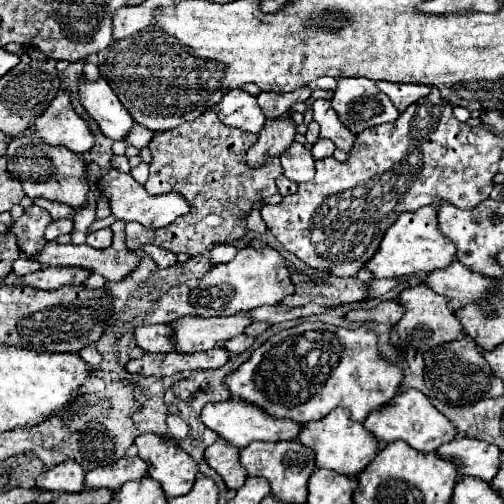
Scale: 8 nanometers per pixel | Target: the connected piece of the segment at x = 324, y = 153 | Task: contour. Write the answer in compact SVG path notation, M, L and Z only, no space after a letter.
M319 138L319 140L313 144L311 154L313 154L313 158L327 158L327 156L333 154L333 150L335 150L335 144L333 144L331 140Z

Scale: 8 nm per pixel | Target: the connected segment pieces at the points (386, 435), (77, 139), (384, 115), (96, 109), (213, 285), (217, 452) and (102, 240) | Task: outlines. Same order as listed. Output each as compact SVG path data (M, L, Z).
M403 390L389 404L373 410L363 426L379 440L379 442L397 442L403 440L411 448L419 452L435 452L441 444L451 442L455 438L455 426L429 402L429 398L419 390Z
M69 90L59 92L47 110L31 120L29 130L39 134L45 144L65 146L77 154L89 152L95 144L95 134L89 122L75 112Z
M339 78L331 100L339 120L355 134L365 128L395 122L399 110L369 78Z
M81 80L81 102L89 116L97 120L101 132L111 140L125 140L135 126L129 110L119 102L115 92L105 80L85 82Z
M245 246L235 254L231 262L213 266L213 270L199 280L197 288L193 288L189 294L189 304L201 318L231 316L241 310L253 310L263 304L279 304L295 290L289 280L289 272L291 270L285 266L283 256L277 250L265 248L259 252Z
M217 438L207 450L205 450L205 462L223 478L225 486L229 490L237 490L245 484L247 474L243 474L243 468L239 466L239 450L223 438Z
M103 228L103 230L91 232L87 236L87 244L91 244L93 248L109 248L111 246L111 238L113 238L111 228Z

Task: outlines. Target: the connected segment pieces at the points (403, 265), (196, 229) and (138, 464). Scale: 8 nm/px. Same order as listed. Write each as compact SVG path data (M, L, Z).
M423 206L415 212L405 212L397 218L397 222L385 232L375 256L369 262L365 262L363 268L369 270L375 278L393 278L393 276L411 276L411 274L417 274L417 272L431 272L431 270L449 266L453 260L455 260L455 244L437 230L435 208L433 206Z
M207 110L191 122L165 132L155 132L151 150L151 174L145 184L149 194L163 194L169 190L181 192L189 204L191 212L177 218L175 222L149 230L139 222L125 224L125 244L127 252L145 244L163 246L175 254L183 252L187 256L203 254L217 244L231 244L247 234L247 216L259 198L269 198L277 194L275 180L283 174L279 158L269 158L259 168L251 168L245 160L247 152L247 132L227 126L219 120L215 110Z
M135 456L135 458L121 458L119 462L113 462L111 466L95 468L85 474L85 488L109 488L119 490L129 480L141 480L147 476L147 464Z

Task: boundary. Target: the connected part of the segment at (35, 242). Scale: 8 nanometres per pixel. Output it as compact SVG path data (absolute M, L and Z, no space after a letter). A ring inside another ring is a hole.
M35 204L25 208L25 214L13 222L11 232L17 236L17 244L27 256L33 256L41 250L41 246L45 242L43 232L49 222L51 222L49 212Z

